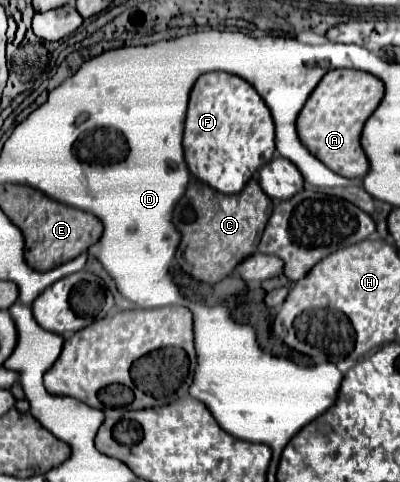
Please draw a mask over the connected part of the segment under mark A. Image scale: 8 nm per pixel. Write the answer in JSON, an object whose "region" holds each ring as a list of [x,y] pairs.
{"region":[[[335,69],[329,71],[315,91],[309,95],[307,103],[297,117],[297,133],[301,143],[315,155],[323,165],[343,177],[365,177],[369,171],[369,161],[361,149],[359,137],[365,121],[377,109],[383,99],[383,83],[365,71],[355,69]]]}

